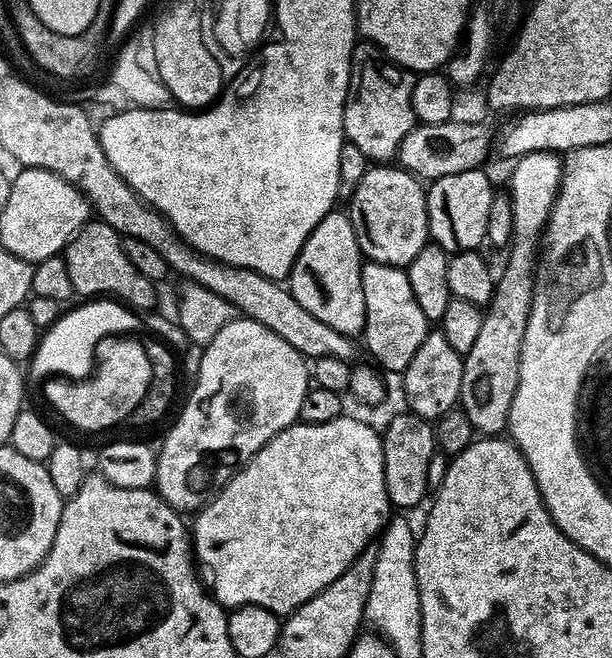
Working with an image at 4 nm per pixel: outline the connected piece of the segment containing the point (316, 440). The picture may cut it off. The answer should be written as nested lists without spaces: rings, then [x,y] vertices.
[[[339,416],[334,422],[322,422],[311,426],[297,422],[290,428],[282,429],[274,439],[263,444],[251,460],[239,469],[236,475],[203,508],[195,513],[196,521],[191,521],[190,524],[190,539],[195,559],[201,565],[204,563],[208,567],[208,572],[212,575],[211,591],[225,609],[231,610],[253,604],[277,614],[287,614],[295,612],[307,600],[317,596],[323,588],[330,586],[330,582],[338,579],[356,561],[360,551],[369,547],[383,533],[390,520],[388,512],[390,513],[390,505],[384,481],[383,439],[365,422],[355,421],[354,418],[348,416]]]

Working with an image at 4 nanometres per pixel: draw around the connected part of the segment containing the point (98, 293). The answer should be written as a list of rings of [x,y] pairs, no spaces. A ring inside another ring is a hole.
[[[96,218],[85,224],[83,230],[69,242],[62,255],[66,270],[70,270],[72,290],[77,297],[115,298],[133,310],[155,306],[157,285],[138,274],[138,270],[134,270],[134,262],[126,258],[124,240],[120,233],[103,220]]]

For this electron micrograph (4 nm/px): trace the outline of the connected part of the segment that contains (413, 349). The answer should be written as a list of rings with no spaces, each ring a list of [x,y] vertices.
[[[365,263],[362,267],[362,294],[366,298],[362,341],[381,369],[403,372],[410,358],[418,354],[418,346],[422,346],[430,331],[430,322],[426,314],[422,314],[414,290],[410,290],[407,271],[389,264]]]

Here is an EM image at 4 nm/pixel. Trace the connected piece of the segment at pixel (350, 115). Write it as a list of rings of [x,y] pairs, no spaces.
[[[357,43],[352,49],[352,74],[348,78],[348,97],[344,103],[344,134],[347,143],[358,146],[372,162],[397,159],[402,138],[418,121],[412,109],[413,73],[401,68],[377,44]]]

